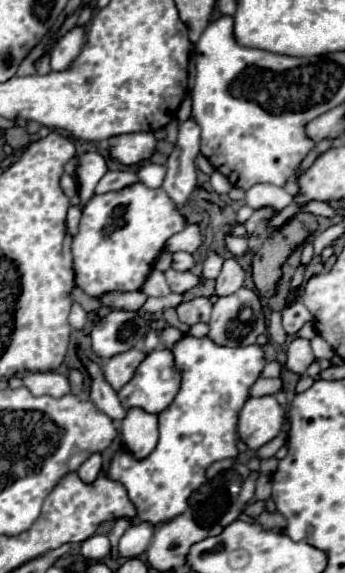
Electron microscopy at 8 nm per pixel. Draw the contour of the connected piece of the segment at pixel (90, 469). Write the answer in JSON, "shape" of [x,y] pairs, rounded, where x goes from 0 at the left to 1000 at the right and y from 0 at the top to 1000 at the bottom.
{"shape":[[[272,789],[232,817],[226,817],[226,831],[243,838],[243,841],[267,841],[296,820],[296,796],[284,789]]]}

